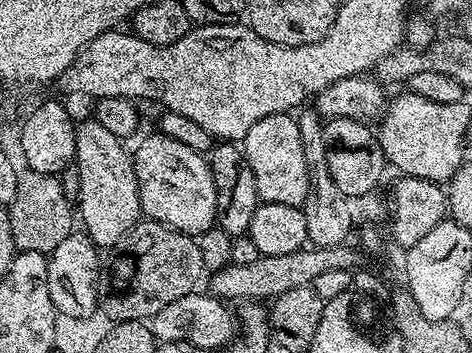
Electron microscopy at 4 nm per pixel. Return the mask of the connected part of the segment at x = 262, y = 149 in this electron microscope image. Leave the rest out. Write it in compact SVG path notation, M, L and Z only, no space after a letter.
M293 114L269 115L264 117L264 121L256 121L256 125L248 129L240 146L246 152L248 165L252 165L252 177L256 177L256 189L261 202L293 207L305 204L310 196L308 161L304 161L304 141Z

